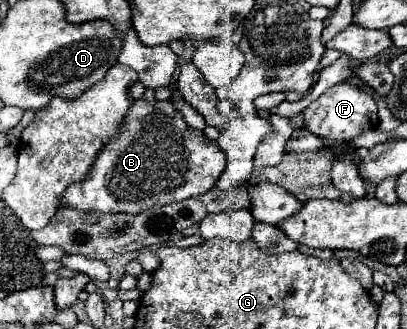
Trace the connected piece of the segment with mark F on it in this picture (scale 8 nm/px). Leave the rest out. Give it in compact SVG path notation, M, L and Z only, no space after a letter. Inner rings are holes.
M338 83L330 87L326 93L322 93L316 101L312 101L302 111L302 127L310 131L316 137L332 139L332 141L350 141L374 127L378 127L378 107L372 95L364 93L358 87L352 87L348 83Z

